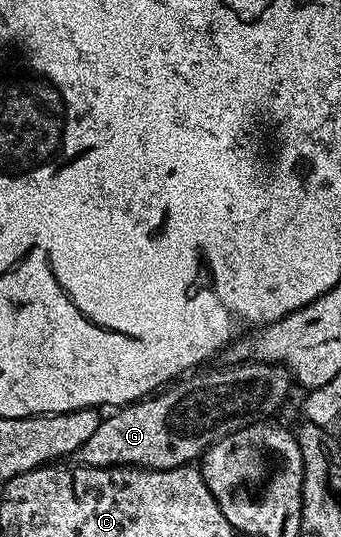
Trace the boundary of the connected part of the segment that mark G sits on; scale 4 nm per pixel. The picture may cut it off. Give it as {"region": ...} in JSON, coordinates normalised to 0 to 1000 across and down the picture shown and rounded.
{"region":[[[713,674],[663,683],[663,689],[604,687],[534,702],[434,741],[334,762],[323,778],[320,773],[299,777],[290,797],[279,797],[255,827],[226,836],[223,858],[243,868],[411,868],[419,875],[551,868],[575,862],[601,836],[654,812],[701,804],[751,786],[798,780],[809,773],[801,769],[845,745],[853,698],[836,683],[798,674]]]}

